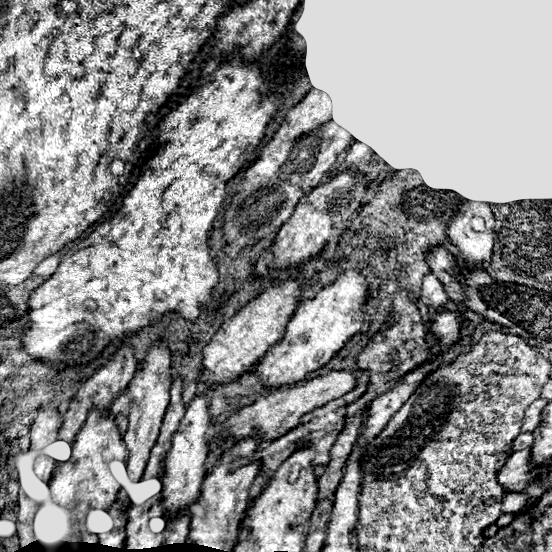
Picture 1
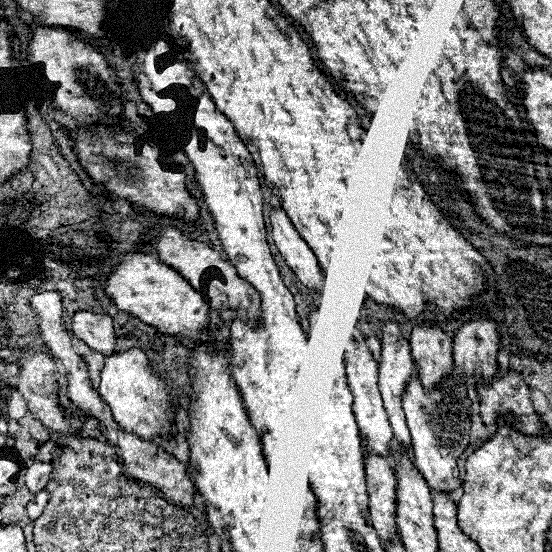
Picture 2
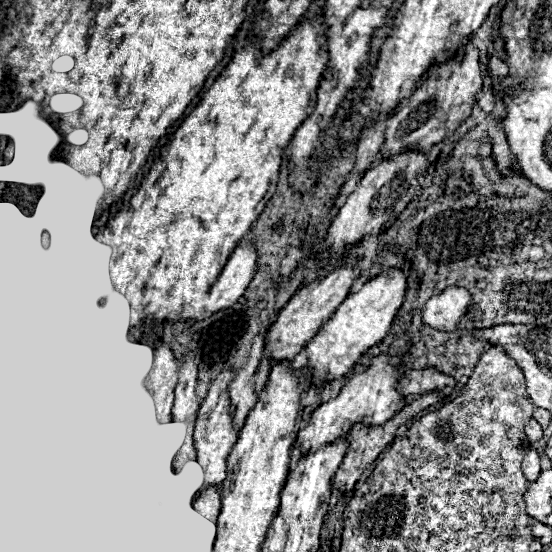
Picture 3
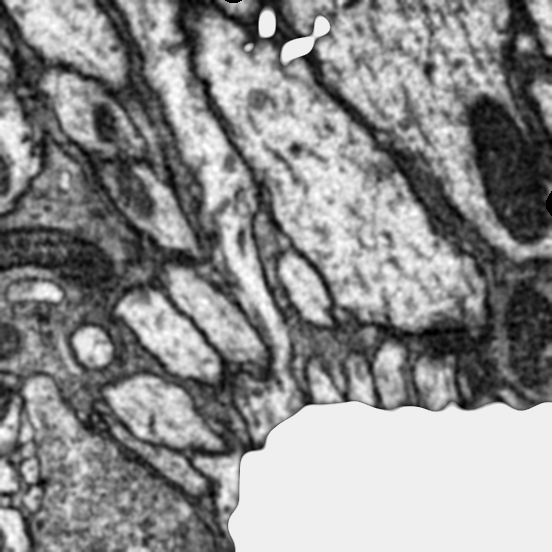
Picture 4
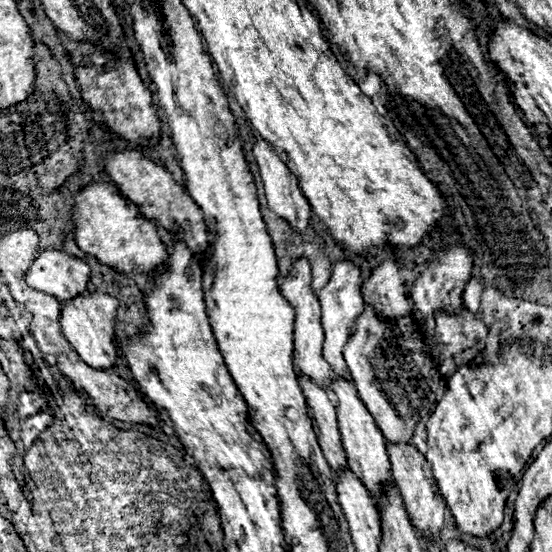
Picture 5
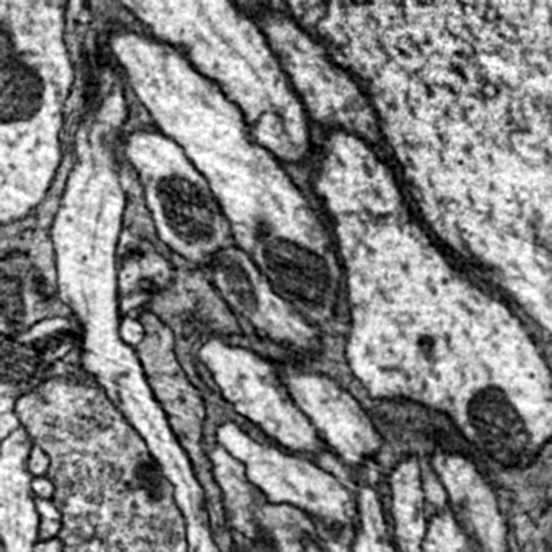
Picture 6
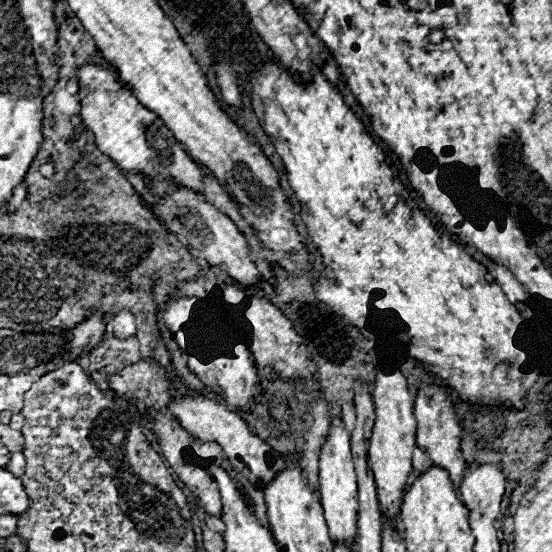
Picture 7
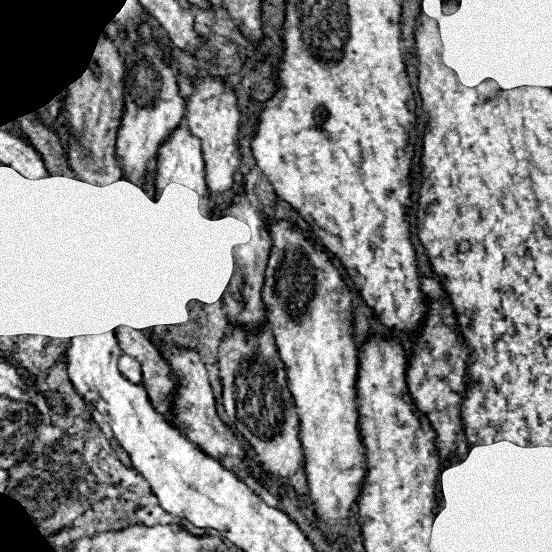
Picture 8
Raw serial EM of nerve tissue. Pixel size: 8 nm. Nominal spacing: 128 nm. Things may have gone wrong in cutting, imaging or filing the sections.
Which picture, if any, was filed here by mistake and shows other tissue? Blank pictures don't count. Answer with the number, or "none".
none

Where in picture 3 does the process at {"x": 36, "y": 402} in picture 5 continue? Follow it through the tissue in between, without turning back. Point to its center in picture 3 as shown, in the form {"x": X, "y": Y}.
{"x": 533, "y": 431}

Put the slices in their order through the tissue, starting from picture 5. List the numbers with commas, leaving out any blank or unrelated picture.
5, 2, 4, 3, 7, 1, 6, 8

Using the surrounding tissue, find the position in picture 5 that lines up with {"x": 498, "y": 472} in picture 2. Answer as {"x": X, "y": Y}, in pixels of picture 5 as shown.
{"x": 463, "y": 434}

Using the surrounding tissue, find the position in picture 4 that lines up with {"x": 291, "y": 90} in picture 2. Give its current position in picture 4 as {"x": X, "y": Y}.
{"x": 296, "y": 105}

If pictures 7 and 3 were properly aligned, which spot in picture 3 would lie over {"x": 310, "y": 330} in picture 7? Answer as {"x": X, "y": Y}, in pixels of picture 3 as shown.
{"x": 233, "y": 345}

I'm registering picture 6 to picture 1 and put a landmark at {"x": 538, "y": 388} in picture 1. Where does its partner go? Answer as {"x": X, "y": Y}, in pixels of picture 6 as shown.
{"x": 26, "y": 422}

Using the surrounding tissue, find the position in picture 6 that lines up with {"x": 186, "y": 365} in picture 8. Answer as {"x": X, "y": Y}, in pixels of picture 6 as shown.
{"x": 169, "y": 301}

